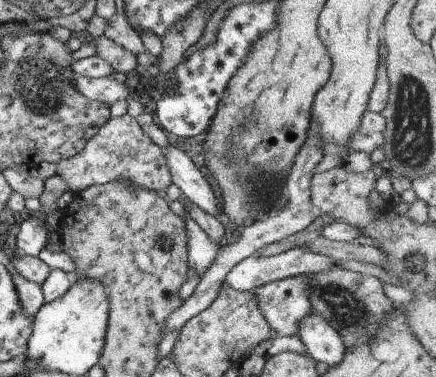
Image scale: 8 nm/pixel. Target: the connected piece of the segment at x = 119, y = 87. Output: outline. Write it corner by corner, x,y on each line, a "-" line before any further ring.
74,74
73,87
89,101
96,101
110,106
118,100
127,100
131,97
130,88
126,87
122,79
108,75
104,78
89,79

